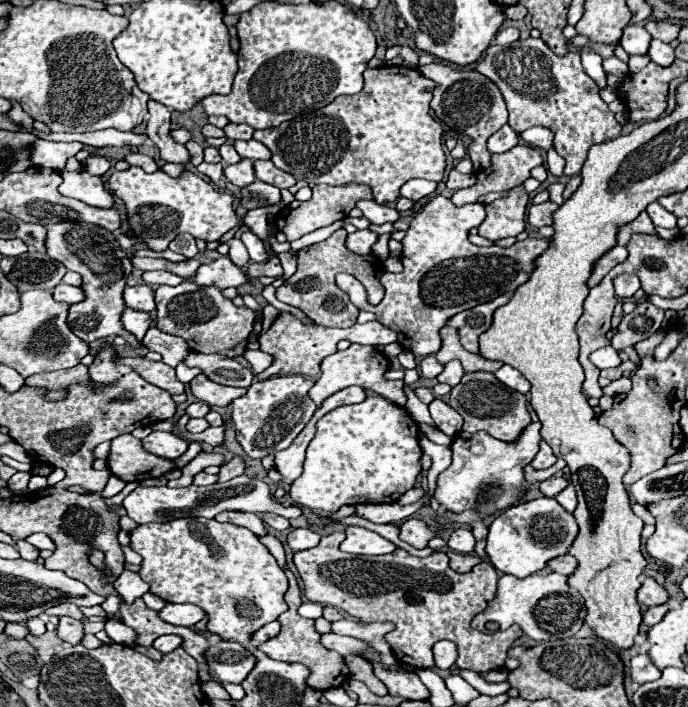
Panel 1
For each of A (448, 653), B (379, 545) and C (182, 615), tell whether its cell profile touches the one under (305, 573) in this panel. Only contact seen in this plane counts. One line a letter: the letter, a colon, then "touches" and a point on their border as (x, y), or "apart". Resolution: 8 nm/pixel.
A: touches (442, 640)
B: touches (360, 554)
C: apart

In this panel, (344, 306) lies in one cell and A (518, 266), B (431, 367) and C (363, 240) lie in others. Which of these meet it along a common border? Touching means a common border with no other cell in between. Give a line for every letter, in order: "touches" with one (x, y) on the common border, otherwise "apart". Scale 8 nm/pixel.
A: touches (363, 286)
B: apart
C: touches (352, 250)

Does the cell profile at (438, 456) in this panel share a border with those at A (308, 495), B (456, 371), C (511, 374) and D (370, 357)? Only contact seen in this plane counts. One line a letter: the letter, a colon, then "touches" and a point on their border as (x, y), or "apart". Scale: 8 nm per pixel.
A: touches (419, 443)
B: apart
C: apart
D: apart

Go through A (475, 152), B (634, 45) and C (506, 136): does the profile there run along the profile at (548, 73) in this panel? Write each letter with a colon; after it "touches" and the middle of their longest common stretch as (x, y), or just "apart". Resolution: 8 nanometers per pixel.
A: touches (499, 90)
B: apart
C: touches (512, 128)

